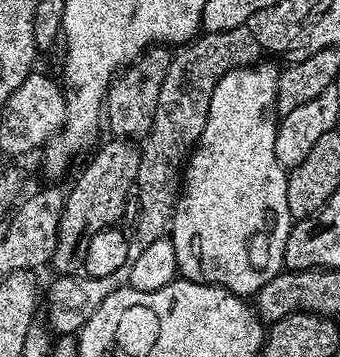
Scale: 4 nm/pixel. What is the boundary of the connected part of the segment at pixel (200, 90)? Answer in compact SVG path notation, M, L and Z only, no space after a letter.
M247 27L205 33L186 44L174 56L167 67L163 87L159 87L159 107L155 107L153 126L140 146L141 162L135 186L135 201L141 204L141 210L137 213L137 226L131 232L130 261L139 259L139 254L151 247L155 239L170 232L173 208L177 205L177 194L181 191L183 166L207 123L209 97L215 91L217 80L229 69L236 69L239 65L256 65L262 57L261 44Z

